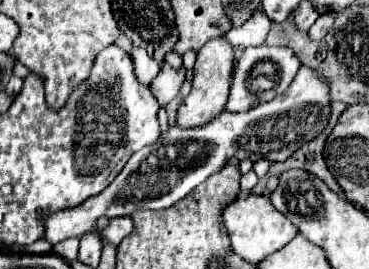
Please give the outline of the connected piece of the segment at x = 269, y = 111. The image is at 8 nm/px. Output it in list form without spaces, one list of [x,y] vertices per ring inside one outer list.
[[[302,65],[290,87],[268,103],[260,103],[244,113],[224,111],[208,125],[196,129],[170,127],[166,137],[136,151],[120,175],[102,193],[98,193],[98,197],[90,197],[78,207],[62,209],[50,215],[38,211],[44,225],[44,239],[56,245],[64,239],[82,237],[94,231],[100,217],[114,219],[132,215],[140,209],[166,209],[186,197],[212,173],[220,171],[230,157],[286,161],[294,151],[326,129],[330,121],[330,103],[330,81],[326,81],[326,77],[318,77],[314,69]]]

